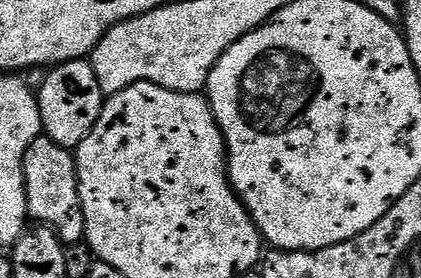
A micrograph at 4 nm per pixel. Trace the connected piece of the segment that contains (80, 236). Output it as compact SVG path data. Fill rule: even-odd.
M41 136L26 148L24 157L24 183L28 201L28 217L33 223L47 226L65 244L83 243L86 220L82 212L80 185L76 175L76 160L67 146L54 144L46 136Z

